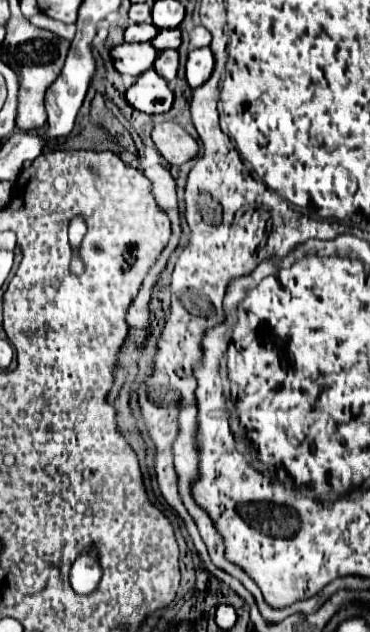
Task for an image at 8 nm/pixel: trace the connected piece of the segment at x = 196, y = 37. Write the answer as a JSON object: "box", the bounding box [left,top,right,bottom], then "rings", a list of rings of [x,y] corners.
{"box":[190,26,212,48],"rings":[[[196,26],[190,32],[190,48],[204,48],[210,44],[210,40],[212,40],[212,36],[204,26]]]}

